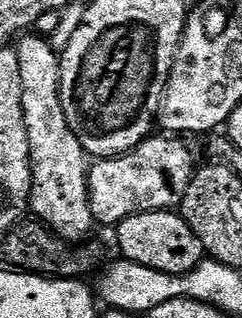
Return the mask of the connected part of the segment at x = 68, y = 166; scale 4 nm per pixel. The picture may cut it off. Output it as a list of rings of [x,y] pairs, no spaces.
[[[25,34],[20,37],[16,50],[19,54],[19,78],[23,78],[23,110],[33,175],[29,212],[64,240],[84,241],[88,237],[85,235],[95,228],[89,201],[91,160],[79,138],[75,138],[75,130],[71,130],[67,114],[63,114],[58,49],[40,34]]]

